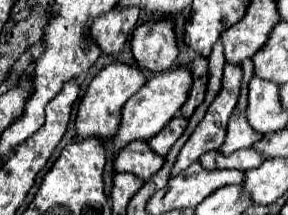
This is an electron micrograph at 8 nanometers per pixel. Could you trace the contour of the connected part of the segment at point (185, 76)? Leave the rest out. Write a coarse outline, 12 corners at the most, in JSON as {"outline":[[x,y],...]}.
{"outline":[[188,68],[152,76],[122,108],[118,154],[156,136],[182,108]]}

